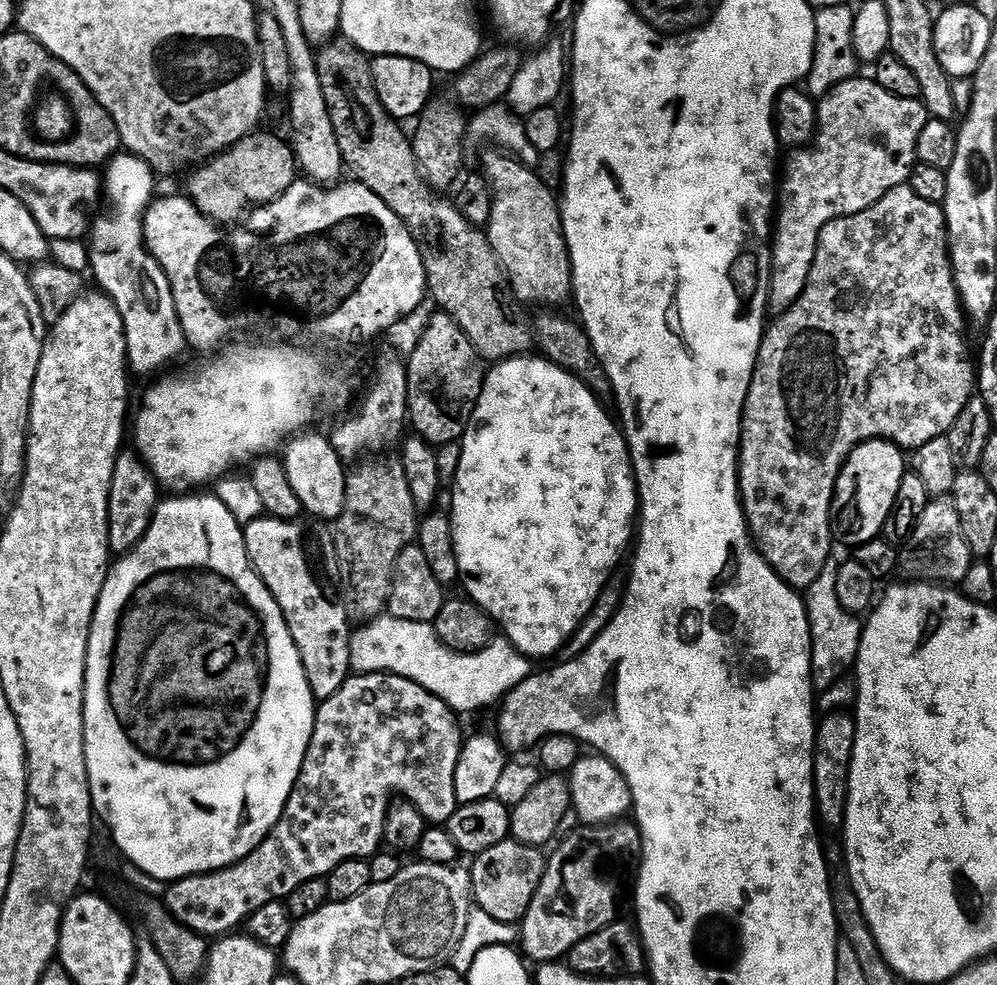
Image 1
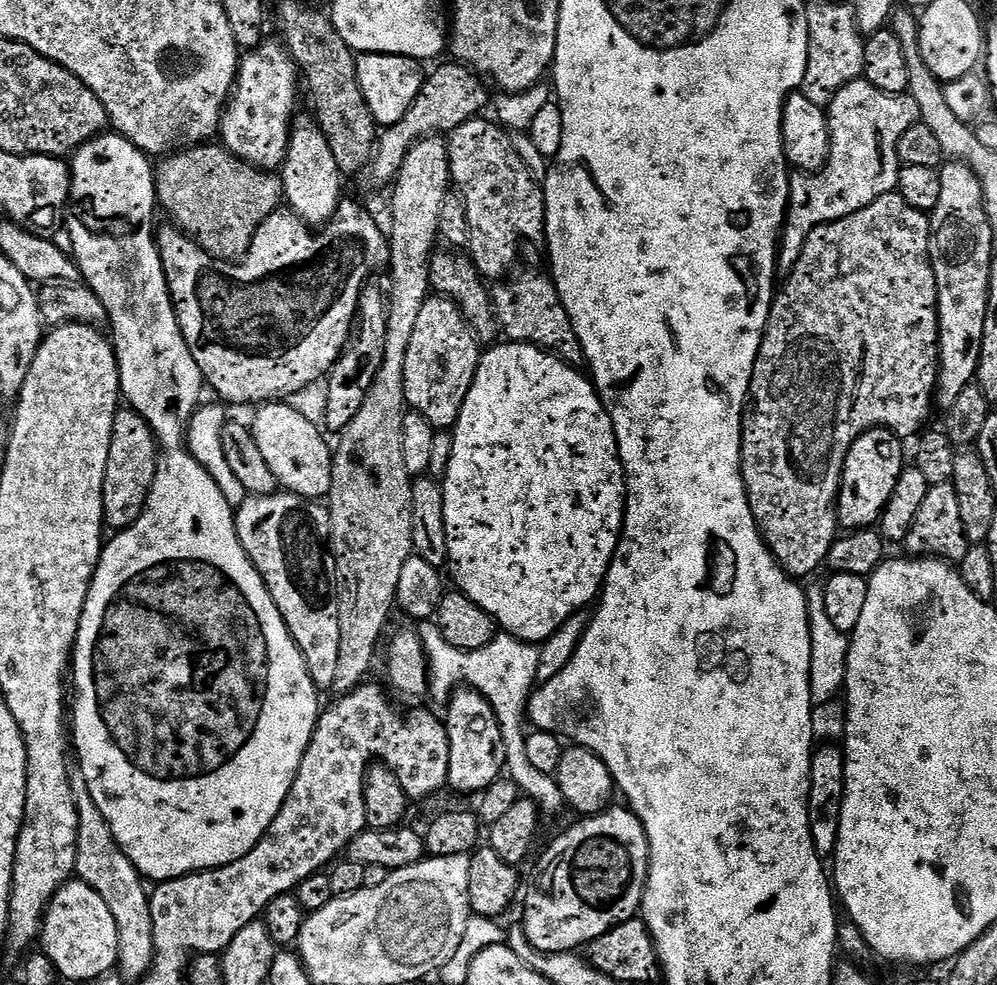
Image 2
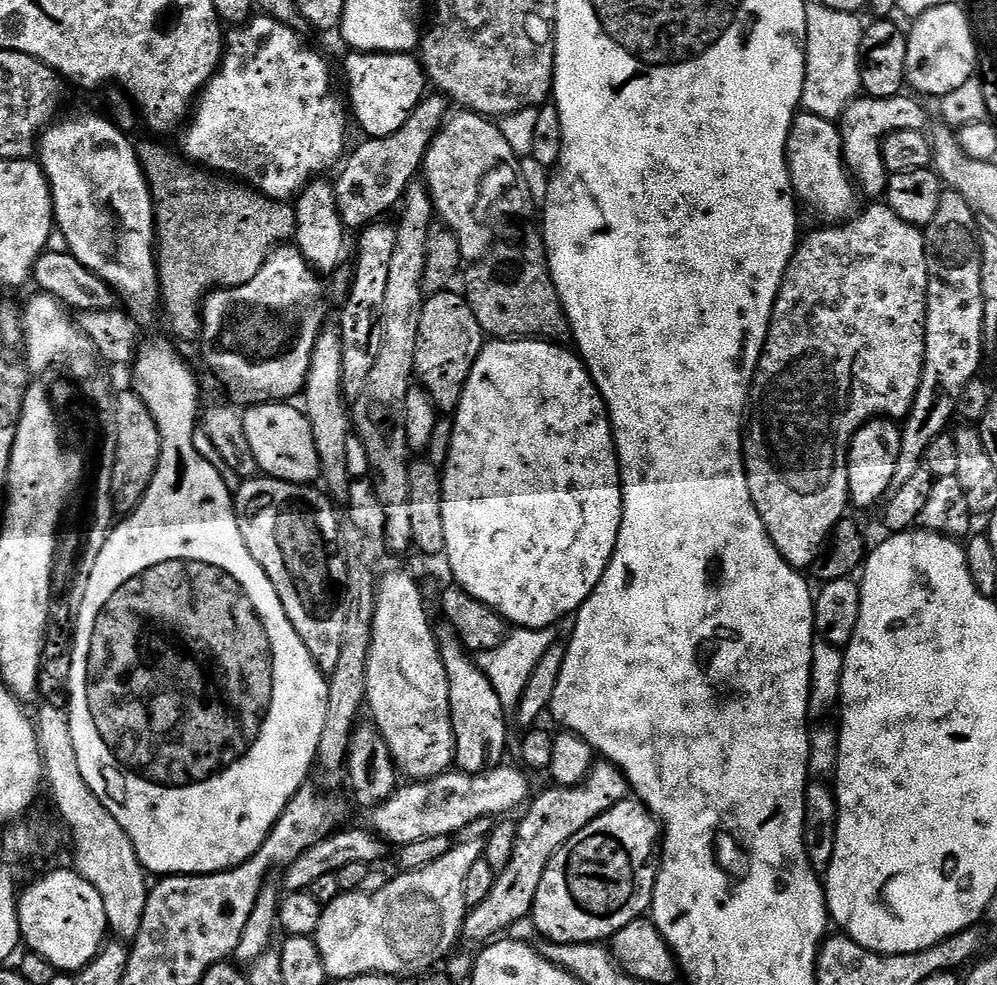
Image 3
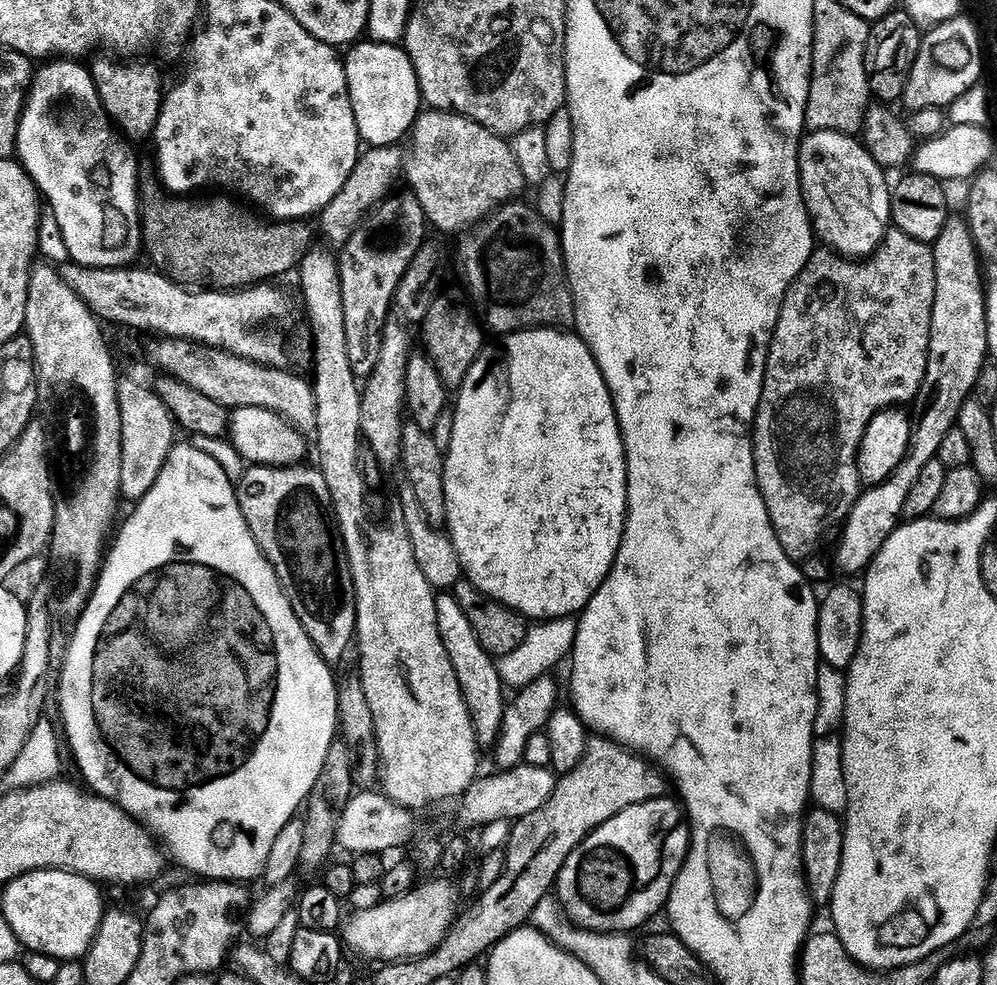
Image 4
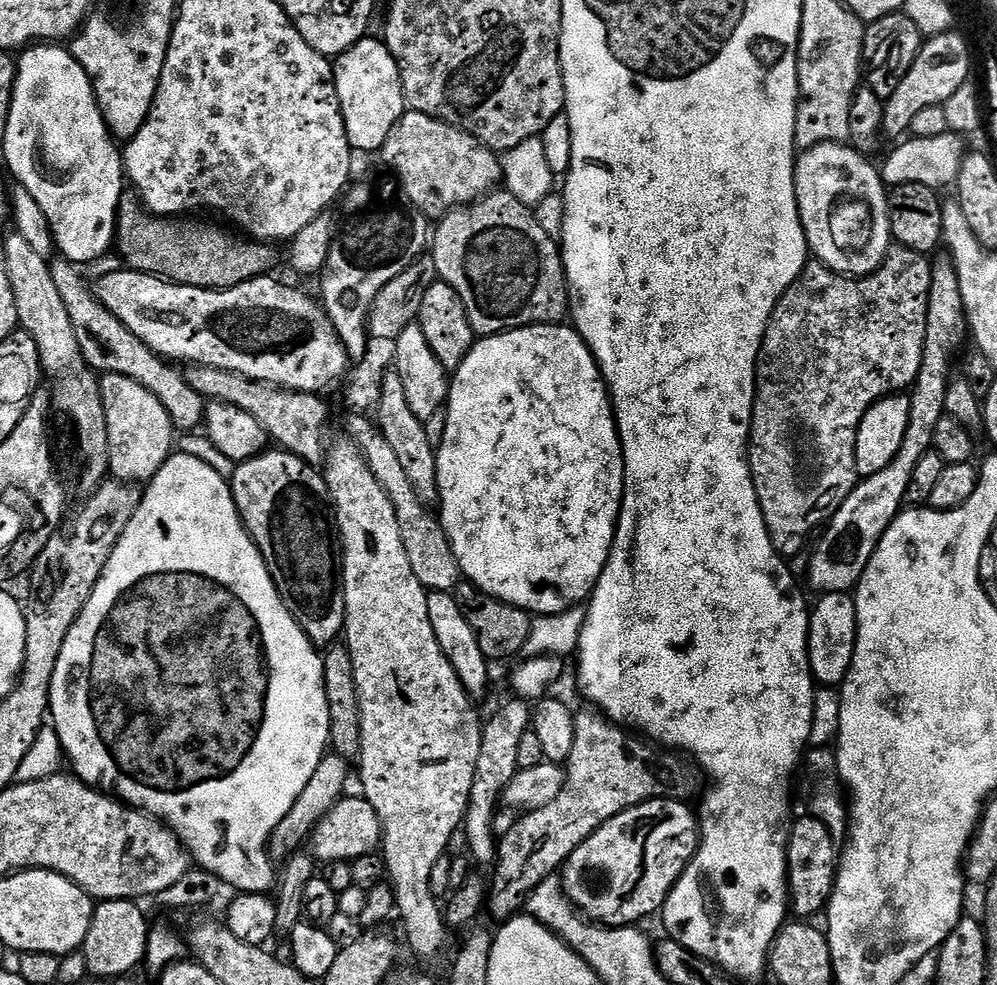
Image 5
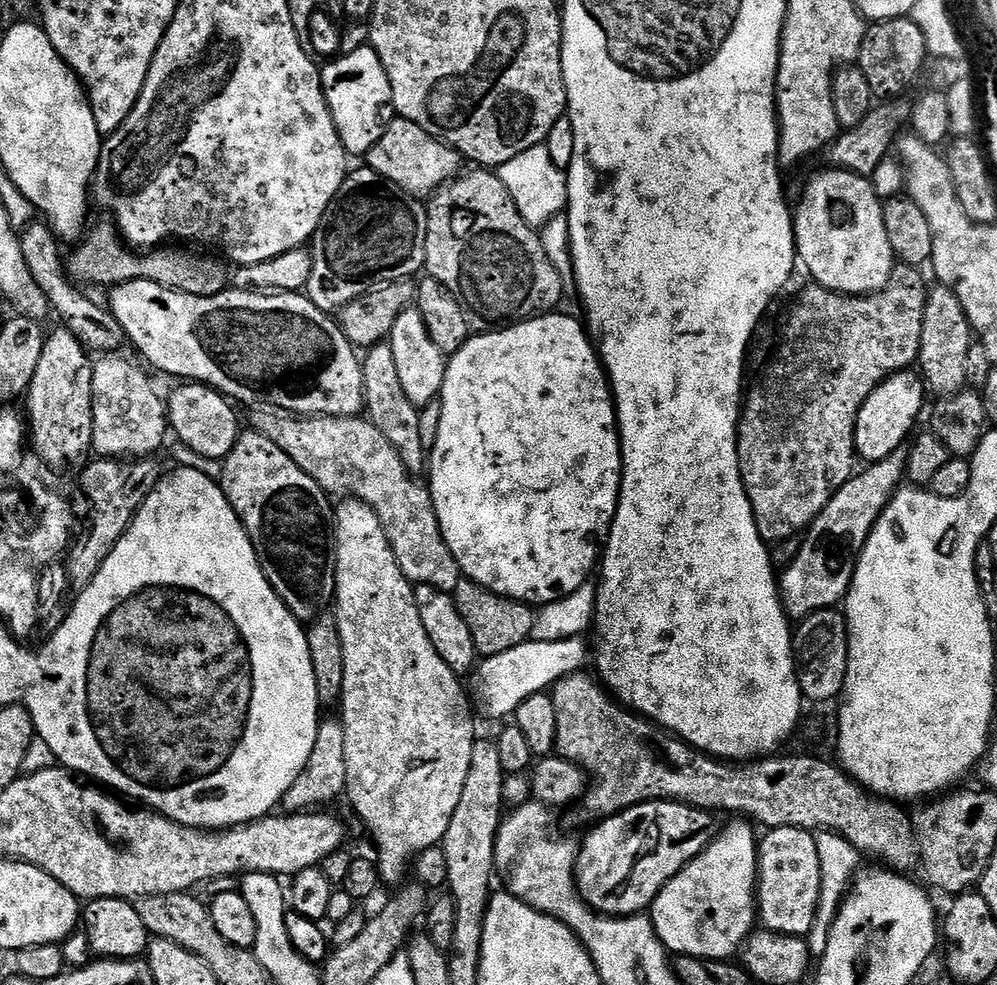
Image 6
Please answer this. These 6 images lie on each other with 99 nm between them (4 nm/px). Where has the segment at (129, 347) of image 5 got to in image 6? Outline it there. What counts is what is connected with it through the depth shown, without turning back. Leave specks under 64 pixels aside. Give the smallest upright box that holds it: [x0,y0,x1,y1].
[20,222,126,354]

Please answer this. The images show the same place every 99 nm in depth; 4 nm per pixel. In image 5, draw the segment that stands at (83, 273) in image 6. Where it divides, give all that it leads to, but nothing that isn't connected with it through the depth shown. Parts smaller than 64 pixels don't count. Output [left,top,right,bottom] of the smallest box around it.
[115,191,276,288]

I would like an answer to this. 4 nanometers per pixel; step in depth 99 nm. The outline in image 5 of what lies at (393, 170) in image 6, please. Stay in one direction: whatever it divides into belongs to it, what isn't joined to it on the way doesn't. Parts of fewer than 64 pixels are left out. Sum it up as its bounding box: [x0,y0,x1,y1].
[382,111,502,218]

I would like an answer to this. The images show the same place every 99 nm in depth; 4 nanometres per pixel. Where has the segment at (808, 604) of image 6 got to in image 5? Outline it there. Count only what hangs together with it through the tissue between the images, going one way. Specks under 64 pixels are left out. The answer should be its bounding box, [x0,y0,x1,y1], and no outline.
[808,259,966,594]

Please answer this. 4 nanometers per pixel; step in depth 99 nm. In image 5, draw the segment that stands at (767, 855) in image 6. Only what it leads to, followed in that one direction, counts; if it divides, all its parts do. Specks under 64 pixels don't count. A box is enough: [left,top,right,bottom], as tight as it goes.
[788,814,838,918]

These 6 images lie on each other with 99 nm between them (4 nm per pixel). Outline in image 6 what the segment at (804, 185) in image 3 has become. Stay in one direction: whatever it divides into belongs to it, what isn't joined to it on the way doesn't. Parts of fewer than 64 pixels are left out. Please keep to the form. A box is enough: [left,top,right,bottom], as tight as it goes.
[794,167,894,296]

